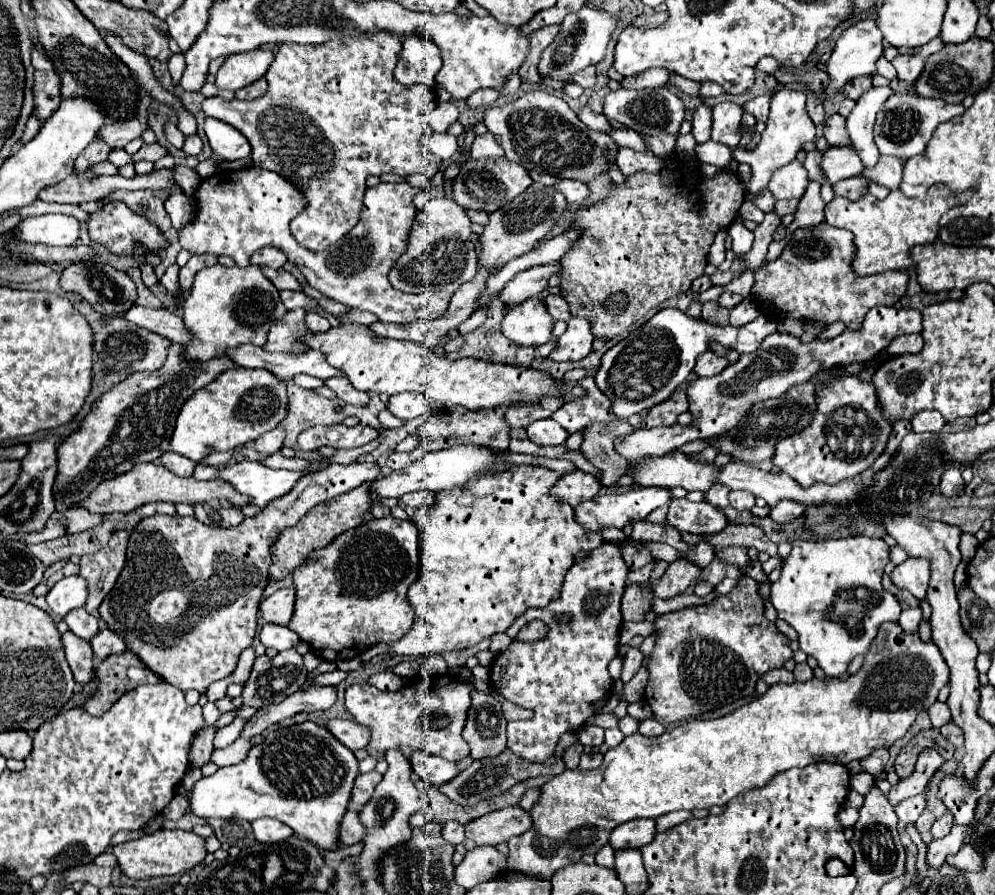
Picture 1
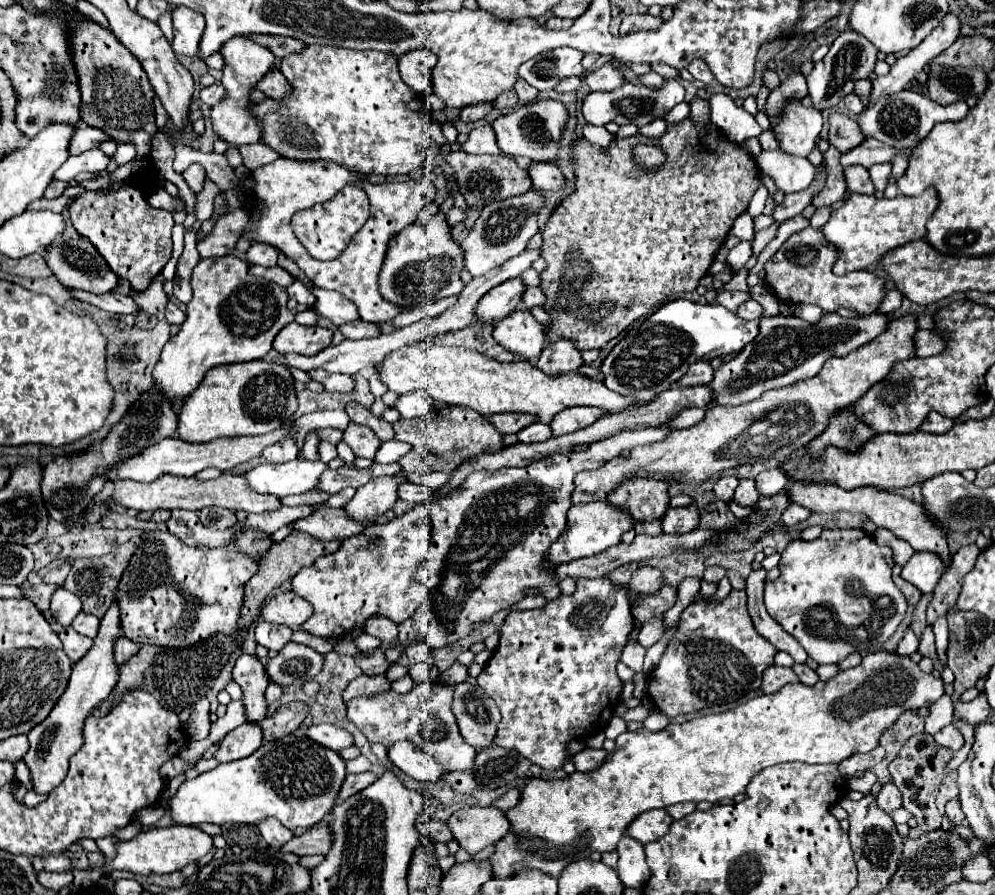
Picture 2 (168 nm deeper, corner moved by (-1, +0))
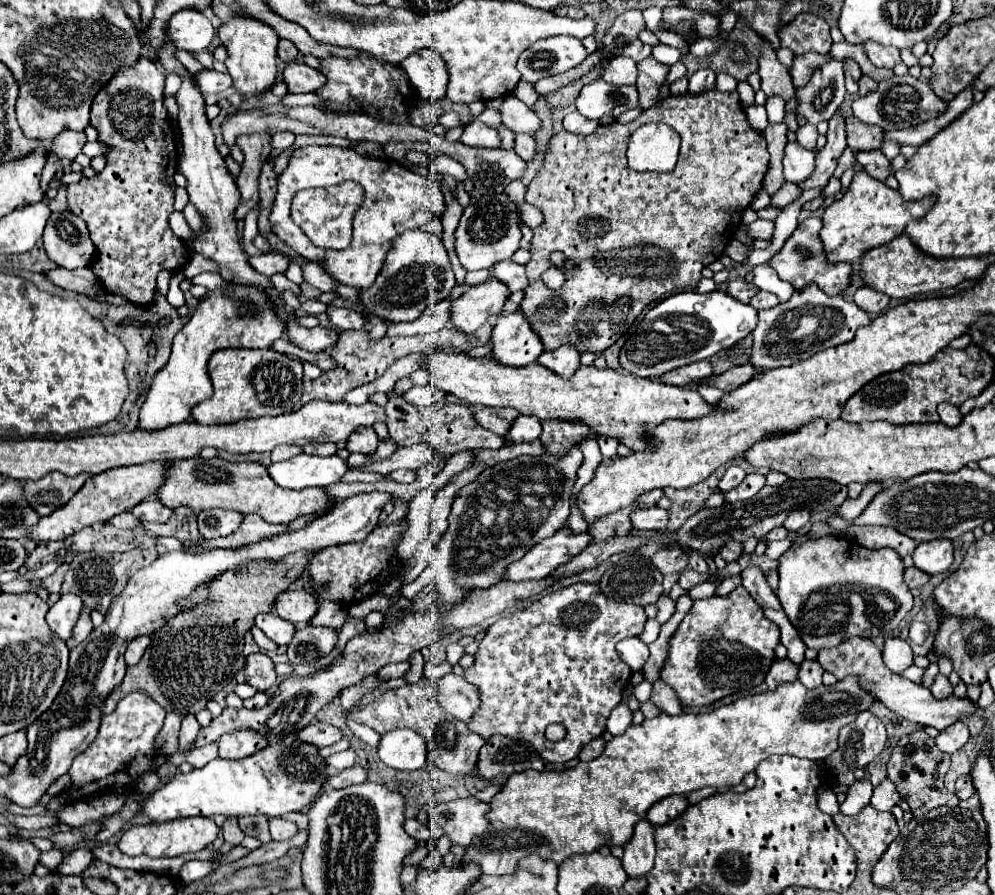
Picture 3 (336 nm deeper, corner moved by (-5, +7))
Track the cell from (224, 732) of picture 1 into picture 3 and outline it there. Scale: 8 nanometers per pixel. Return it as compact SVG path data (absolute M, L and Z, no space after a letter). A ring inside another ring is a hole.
M262 652L250 654L246 658L246 666L238 672L238 682L246 682L254 686L258 692L266 692L276 682L274 662Z

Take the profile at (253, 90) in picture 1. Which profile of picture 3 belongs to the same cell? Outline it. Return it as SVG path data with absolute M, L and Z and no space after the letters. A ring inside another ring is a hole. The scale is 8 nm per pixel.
M292 62L292 64L288 64L284 68L282 80L286 82L288 92L292 92L292 94L314 92L314 90L318 90L318 86L322 86L326 82L318 70L306 66L304 62Z

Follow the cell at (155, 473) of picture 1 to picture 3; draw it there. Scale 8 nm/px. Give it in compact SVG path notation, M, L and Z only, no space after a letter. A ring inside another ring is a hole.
M192 458L192 460L176 460L170 462L166 468L166 478L164 484L156 490L156 498L168 506L168 508L180 508L180 506L190 506L196 512L202 512L206 508L230 508L238 510L242 514L258 514L270 524L286 524L302 514L312 514L312 512L324 512L328 506L328 496L324 490L318 488L302 488L302 490L290 490L290 488L280 488L274 484L268 474L266 466L256 464L256 462L226 462L222 458Z

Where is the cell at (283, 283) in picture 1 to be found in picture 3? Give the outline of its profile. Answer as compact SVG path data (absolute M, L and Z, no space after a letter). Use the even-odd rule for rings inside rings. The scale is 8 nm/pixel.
M262 254L262 256L254 256L254 258L248 258L250 266L264 274L264 276L274 276L274 274L284 274L290 266L288 258L282 256L282 254Z

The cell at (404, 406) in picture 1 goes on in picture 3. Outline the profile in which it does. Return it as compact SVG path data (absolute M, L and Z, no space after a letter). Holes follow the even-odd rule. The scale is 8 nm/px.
M426 384L426 386L412 386L406 394L404 400L412 406L430 406L436 404L438 400L442 400L446 394L442 390L438 390L434 384Z

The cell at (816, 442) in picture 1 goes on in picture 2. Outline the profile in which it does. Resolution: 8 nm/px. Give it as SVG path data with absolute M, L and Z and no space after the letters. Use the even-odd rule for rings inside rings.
M844 409L830 421L828 429L822 435L810 441L806 449L810 451L812 457L818 457L818 453L822 453L826 445L834 445L844 451L858 451L872 437L874 431L868 425L864 425L860 419L856 419L850 409Z

